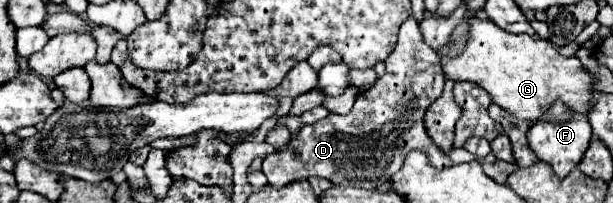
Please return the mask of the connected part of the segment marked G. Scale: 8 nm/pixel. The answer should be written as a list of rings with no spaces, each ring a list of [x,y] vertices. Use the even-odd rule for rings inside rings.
[[[471,17],[467,27],[469,27],[469,35],[467,35],[467,41],[465,41],[465,47],[461,49],[461,53],[457,57],[447,57],[447,55],[441,57],[443,75],[447,79],[477,83],[491,95],[493,103],[497,103],[499,107],[517,115],[519,119],[527,119],[533,123],[535,123],[535,119],[541,119],[541,115],[547,111],[547,107],[555,99],[561,99],[565,105],[569,105],[577,113],[583,113],[583,115],[587,113],[587,109],[591,107],[593,77],[589,71],[585,71],[585,67],[581,65],[581,61],[577,57],[559,55],[559,51],[553,47],[553,43],[549,43],[545,39],[533,39],[527,33],[523,33],[523,35],[507,33],[501,27],[497,27],[495,23],[491,23],[489,19]]]

